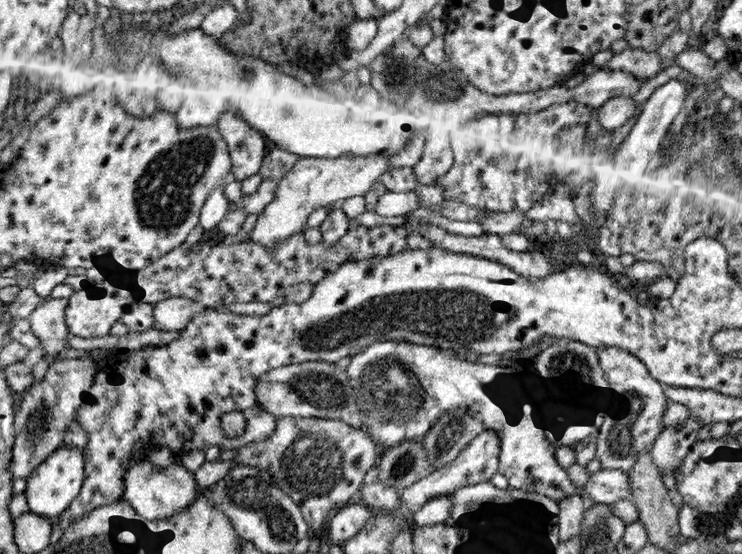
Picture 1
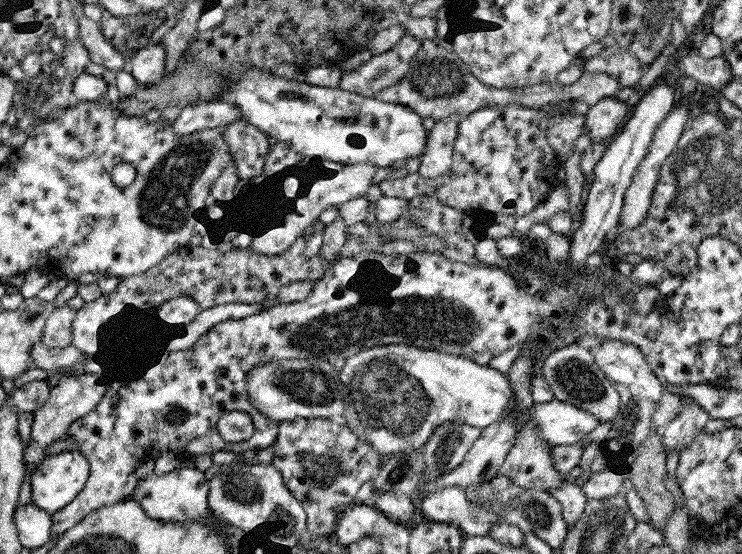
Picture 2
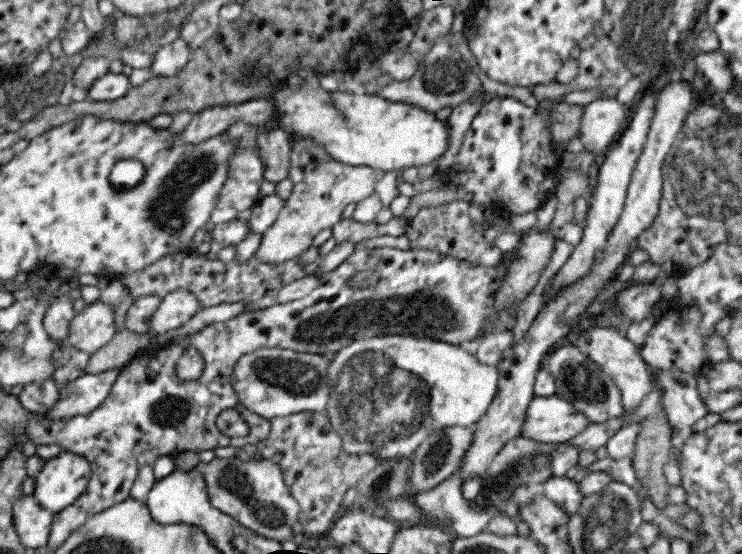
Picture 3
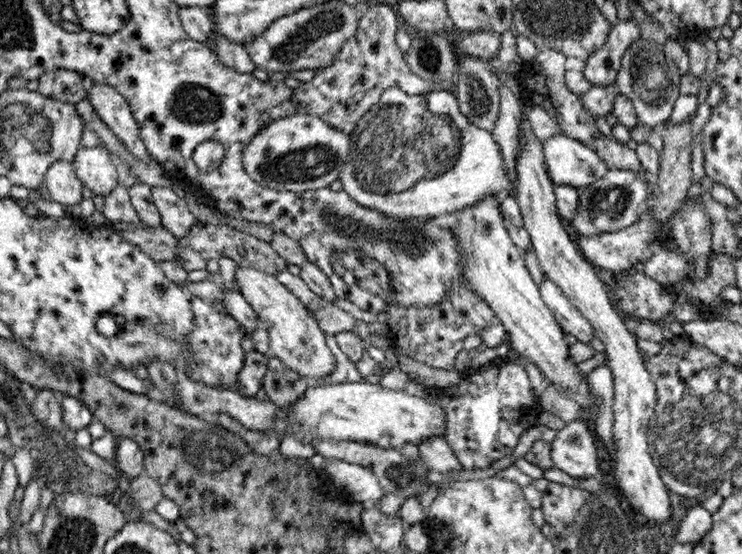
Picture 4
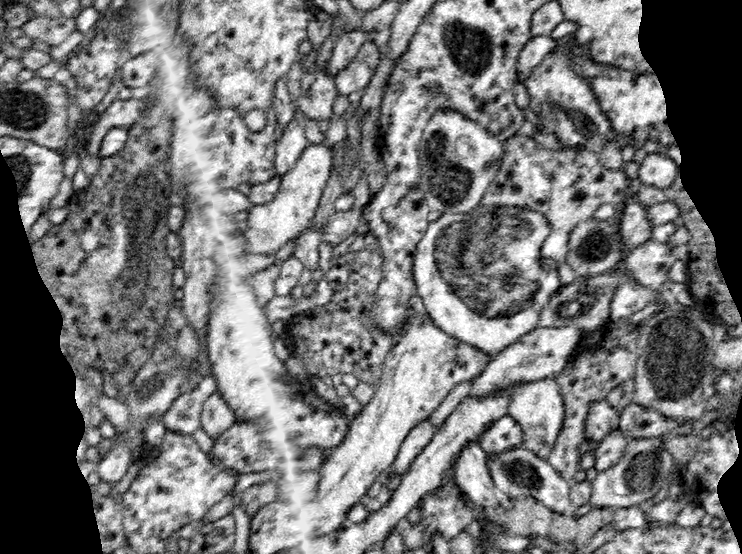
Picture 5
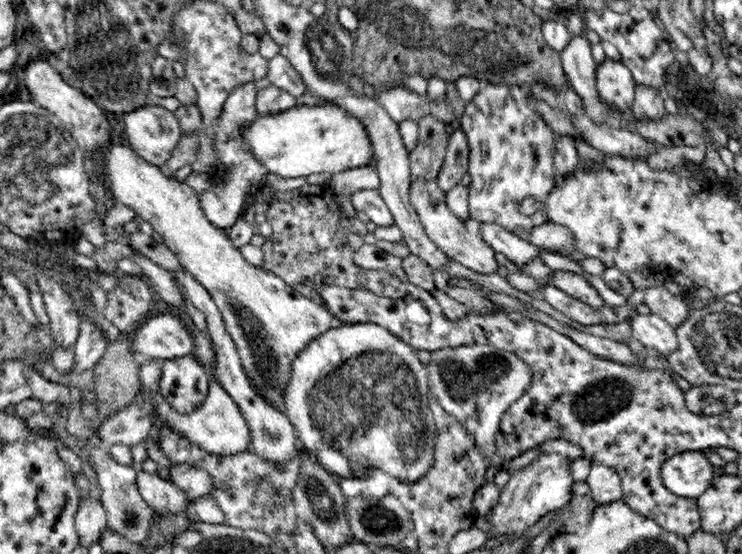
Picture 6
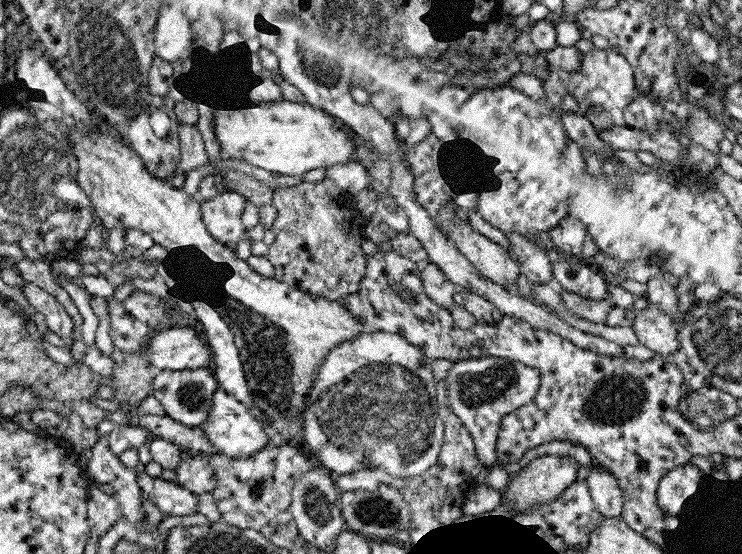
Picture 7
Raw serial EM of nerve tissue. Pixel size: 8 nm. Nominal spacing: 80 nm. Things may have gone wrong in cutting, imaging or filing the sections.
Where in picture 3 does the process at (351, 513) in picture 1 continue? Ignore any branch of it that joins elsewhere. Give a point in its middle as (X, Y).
(374, 536)

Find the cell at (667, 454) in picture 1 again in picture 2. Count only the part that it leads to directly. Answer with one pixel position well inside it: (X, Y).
(687, 425)

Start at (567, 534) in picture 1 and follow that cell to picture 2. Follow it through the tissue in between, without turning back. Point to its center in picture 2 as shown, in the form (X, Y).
(570, 497)

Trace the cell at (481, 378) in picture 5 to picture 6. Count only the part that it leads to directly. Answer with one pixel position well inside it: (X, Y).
(274, 435)

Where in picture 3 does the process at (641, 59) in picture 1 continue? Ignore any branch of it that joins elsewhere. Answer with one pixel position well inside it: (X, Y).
(600, 66)

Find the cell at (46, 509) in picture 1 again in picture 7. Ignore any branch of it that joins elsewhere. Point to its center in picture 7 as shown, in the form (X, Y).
(684, 490)

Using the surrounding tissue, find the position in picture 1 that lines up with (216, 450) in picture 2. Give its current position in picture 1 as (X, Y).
(213, 451)

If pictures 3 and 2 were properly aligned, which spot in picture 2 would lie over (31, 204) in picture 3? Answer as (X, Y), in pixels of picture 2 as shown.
(38, 205)

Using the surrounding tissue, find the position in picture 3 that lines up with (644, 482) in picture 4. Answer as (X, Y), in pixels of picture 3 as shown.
(669, 109)

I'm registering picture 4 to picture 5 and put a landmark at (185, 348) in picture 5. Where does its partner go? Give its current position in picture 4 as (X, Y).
(370, 466)

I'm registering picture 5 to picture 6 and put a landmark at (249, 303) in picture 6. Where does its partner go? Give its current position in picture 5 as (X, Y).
(415, 383)

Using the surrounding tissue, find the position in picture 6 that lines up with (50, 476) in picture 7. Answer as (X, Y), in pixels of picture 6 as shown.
(39, 472)

